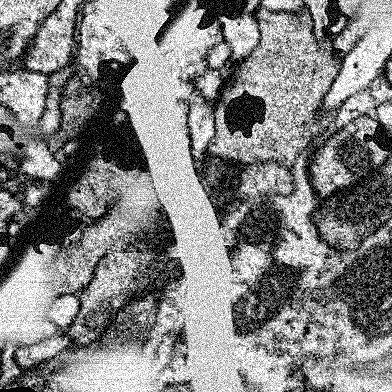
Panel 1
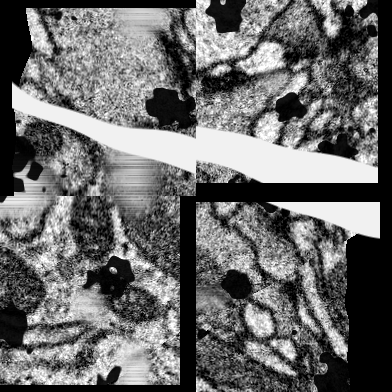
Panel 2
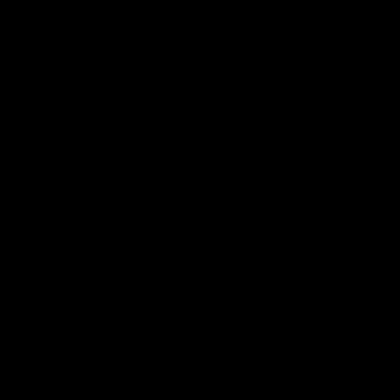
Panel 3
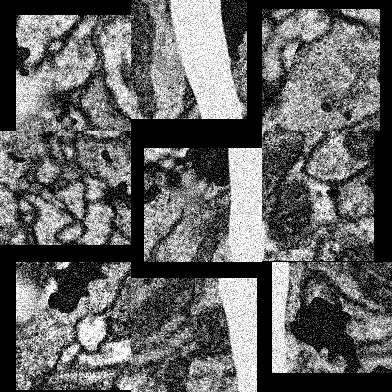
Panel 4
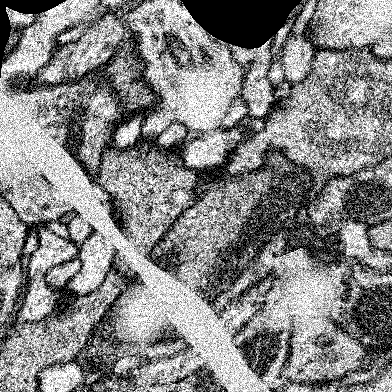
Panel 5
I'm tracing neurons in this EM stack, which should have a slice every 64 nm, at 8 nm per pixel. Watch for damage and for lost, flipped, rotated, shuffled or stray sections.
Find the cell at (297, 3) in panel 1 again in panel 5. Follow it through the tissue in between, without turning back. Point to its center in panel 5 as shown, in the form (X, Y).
(298, 56)

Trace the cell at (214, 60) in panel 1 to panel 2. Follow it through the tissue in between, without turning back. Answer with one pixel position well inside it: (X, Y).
(183, 39)

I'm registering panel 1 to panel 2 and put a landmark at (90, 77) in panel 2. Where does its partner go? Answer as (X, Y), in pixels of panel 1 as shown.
(305, 106)

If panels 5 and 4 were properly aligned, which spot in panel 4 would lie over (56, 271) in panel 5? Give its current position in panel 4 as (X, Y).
(61, 232)

